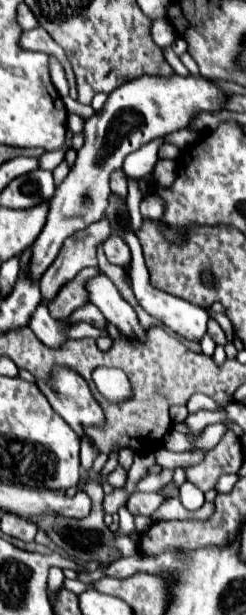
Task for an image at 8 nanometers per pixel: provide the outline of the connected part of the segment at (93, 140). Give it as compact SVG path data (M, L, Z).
M141 76L133 82L121 84L113 94L109 94L105 106L85 120L85 144L77 152L77 160L71 166L67 178L57 186L53 198L49 200L47 222L31 246L33 258L29 272L33 278L41 278L41 274L51 266L57 258L63 240L71 234L87 228L89 224L101 220L105 216L105 206L109 206L109 174L123 166L127 154L139 150L143 144L153 138L171 134L179 128L189 126L189 120L197 112L213 112L223 106L225 92L221 92L213 82L203 76Z

